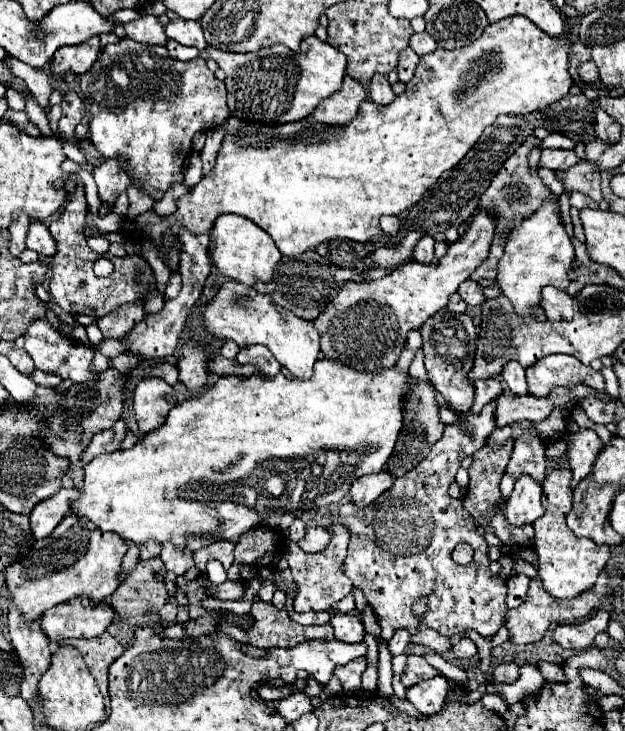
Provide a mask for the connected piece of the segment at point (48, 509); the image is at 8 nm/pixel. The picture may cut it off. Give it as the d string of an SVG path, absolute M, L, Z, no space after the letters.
M60 488L54 496L38 502L30 512L30 524L34 538L46 538L60 524L60 520L70 512L70 504L78 500L76 488Z

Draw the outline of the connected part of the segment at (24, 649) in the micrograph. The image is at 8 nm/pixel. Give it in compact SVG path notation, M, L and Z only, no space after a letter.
M10 608L8 614L8 630L14 644L14 650L18 652L18 658L24 666L24 682L20 696L28 702L38 698L38 682L40 676L50 666L50 640L42 632L40 620L24 622L18 608Z

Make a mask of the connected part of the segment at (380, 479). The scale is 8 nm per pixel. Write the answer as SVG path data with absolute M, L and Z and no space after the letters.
M378 472L378 474L366 474L358 480L354 480L354 484L350 486L350 502L356 508L364 508L368 504L372 504L382 492L386 492L390 486L394 484L392 476L388 472Z

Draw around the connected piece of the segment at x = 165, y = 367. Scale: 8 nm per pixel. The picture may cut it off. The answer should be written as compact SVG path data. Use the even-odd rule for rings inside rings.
M160 362L154 366L154 370L150 372L152 376L158 376L162 380L166 380L168 384L176 384L178 382L178 368L174 364L168 364L168 362Z

